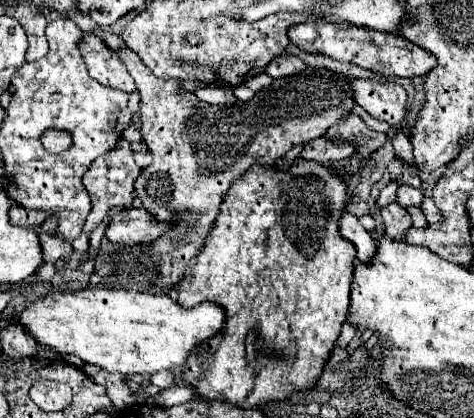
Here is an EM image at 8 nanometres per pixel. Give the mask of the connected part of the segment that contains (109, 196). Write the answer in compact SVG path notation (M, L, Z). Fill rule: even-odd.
M123 137L117 141L117 145L115 145L111 151L99 155L99 157L91 163L91 167L89 167L87 173L83 175L83 185L85 185L85 189L89 191L91 203L93 203L93 209L91 209L91 213L89 213L89 217L87 217L87 223L85 223L85 227L83 227L83 231L85 231L87 235L91 235L91 233L101 225L103 217L107 215L107 211L109 211L111 207L129 207L129 205L131 205L131 201L133 201L133 183L135 183L135 179L139 177L139 173L141 173L141 169L139 169L139 165L133 161L133 151L131 151L129 143L127 143Z

